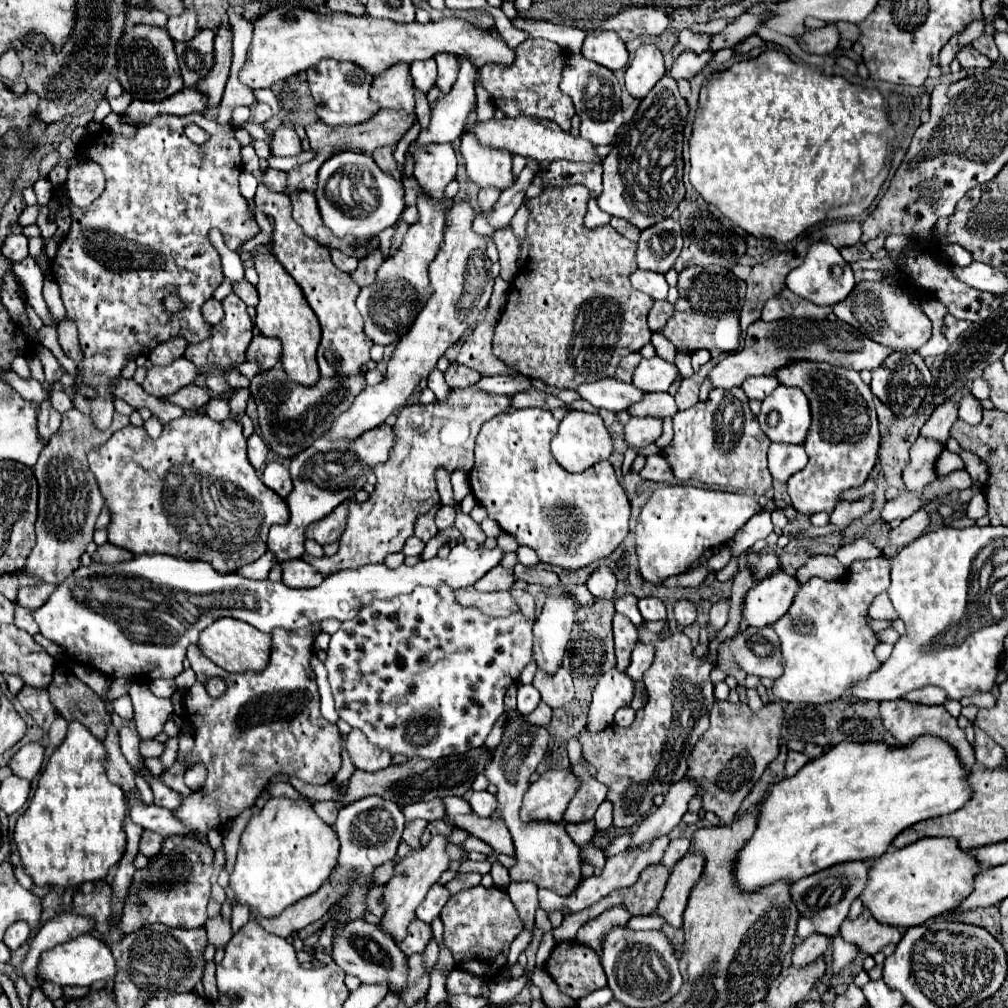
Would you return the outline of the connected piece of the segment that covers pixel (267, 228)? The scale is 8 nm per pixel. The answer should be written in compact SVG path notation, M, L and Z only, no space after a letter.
M256 211L256 223L258 223L258 227L260 227L260 233L258 233L252 241L248 241L248 243L242 245L244 251L252 251L252 249L258 247L258 245L266 245L266 243L270 243L270 239L272 239L272 225L270 225L270 221L266 219L264 213Z

